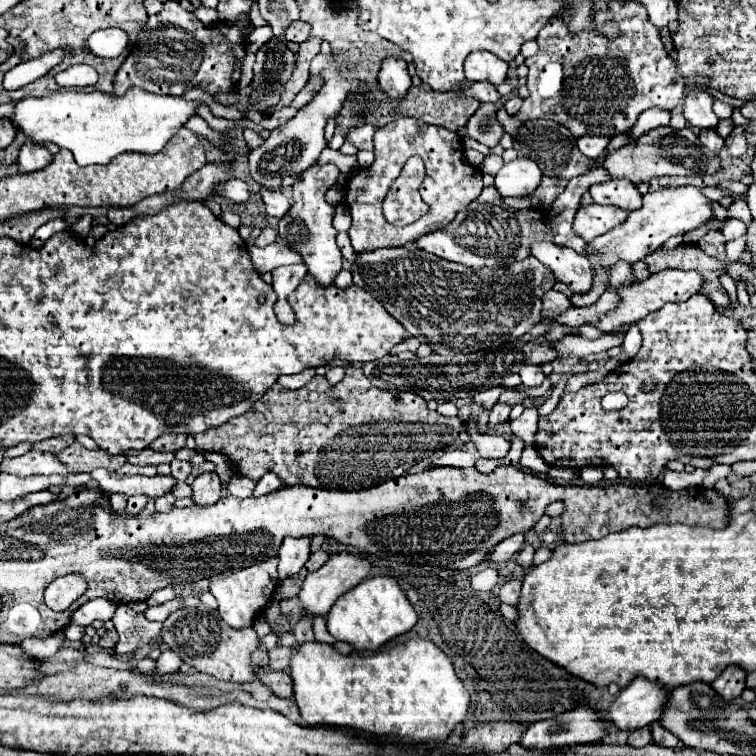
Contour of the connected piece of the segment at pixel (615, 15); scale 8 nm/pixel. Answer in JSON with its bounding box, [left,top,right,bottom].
[515,2,685,136]

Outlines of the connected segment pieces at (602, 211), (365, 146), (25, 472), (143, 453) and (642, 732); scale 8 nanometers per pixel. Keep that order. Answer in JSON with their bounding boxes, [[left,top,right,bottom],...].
[[573,204,627,242],[347,124,375,150],[1,450,69,476],[127,448,175,466],[629,728,651,746]]

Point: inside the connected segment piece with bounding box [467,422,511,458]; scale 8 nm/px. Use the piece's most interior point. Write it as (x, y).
(488, 445)

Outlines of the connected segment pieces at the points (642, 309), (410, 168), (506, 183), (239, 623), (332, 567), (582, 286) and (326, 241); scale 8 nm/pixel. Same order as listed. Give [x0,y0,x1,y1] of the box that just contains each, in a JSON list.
[[595,270,703,332],[383,156,427,226],[495,156,543,198],[211,558,279,628],[299,552,371,616],[531,242,593,294],[279,164,343,286]]

